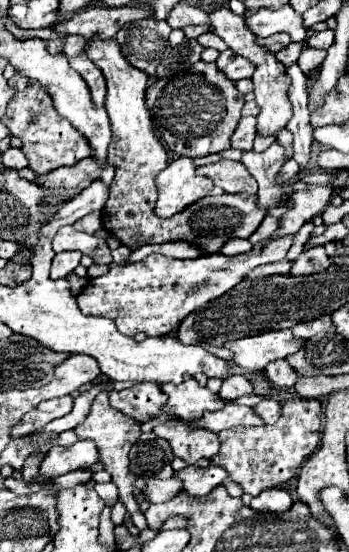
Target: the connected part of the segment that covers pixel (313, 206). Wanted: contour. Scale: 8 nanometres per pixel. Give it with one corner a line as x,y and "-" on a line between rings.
309,186
309,190
305,192
293,192
291,194
293,208
281,216
281,228
273,238
299,232
299,228
305,222
323,212
323,208
331,200
331,192
333,192
331,186

